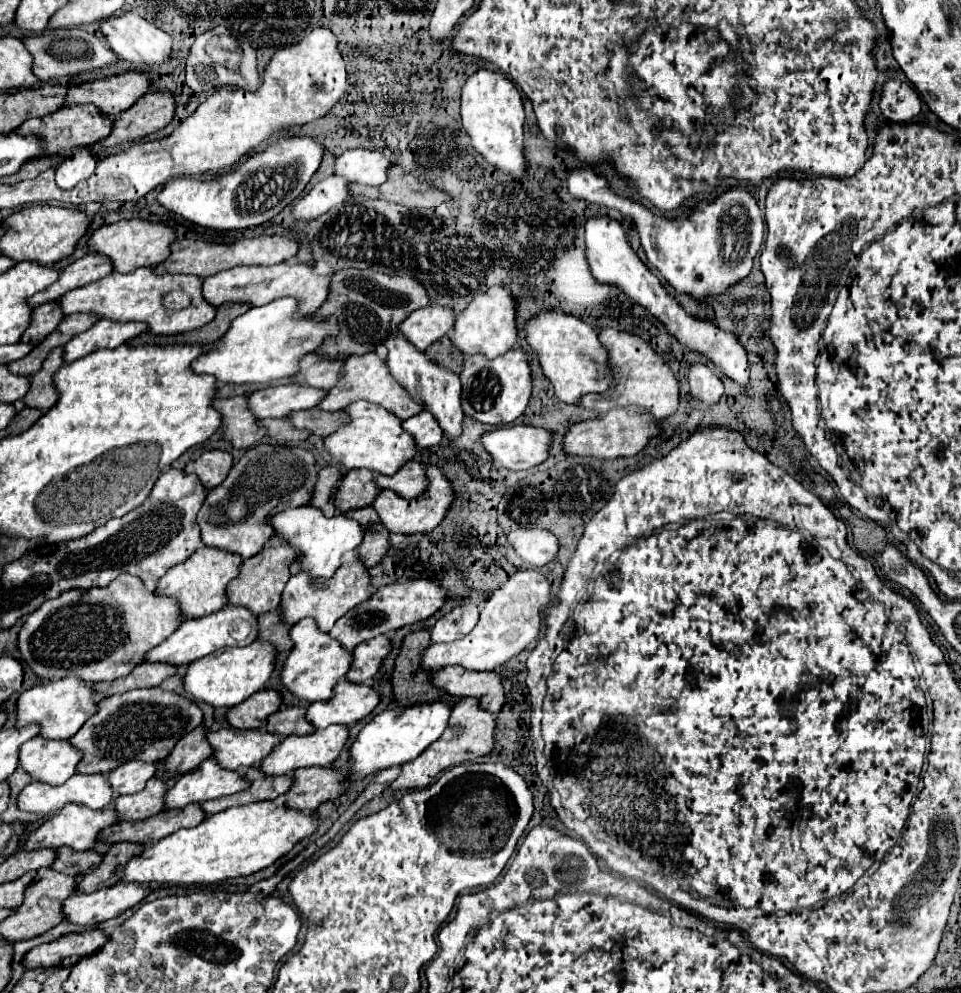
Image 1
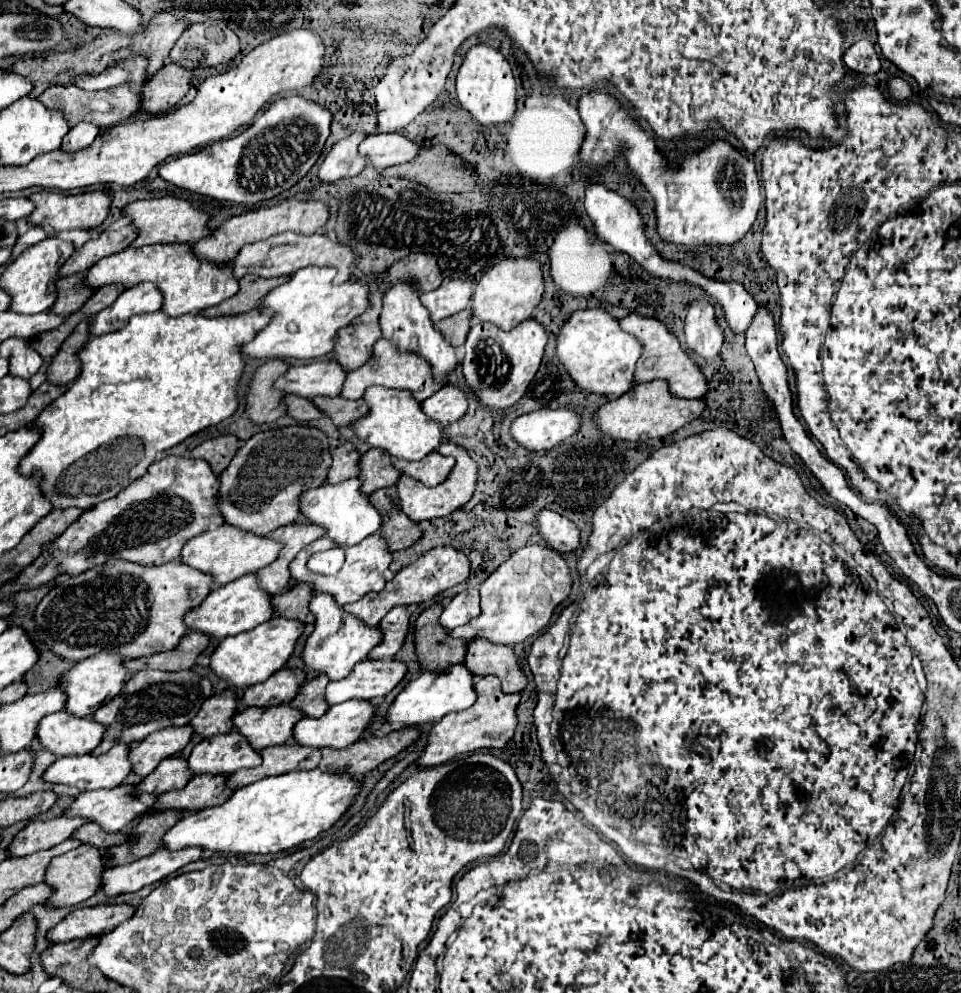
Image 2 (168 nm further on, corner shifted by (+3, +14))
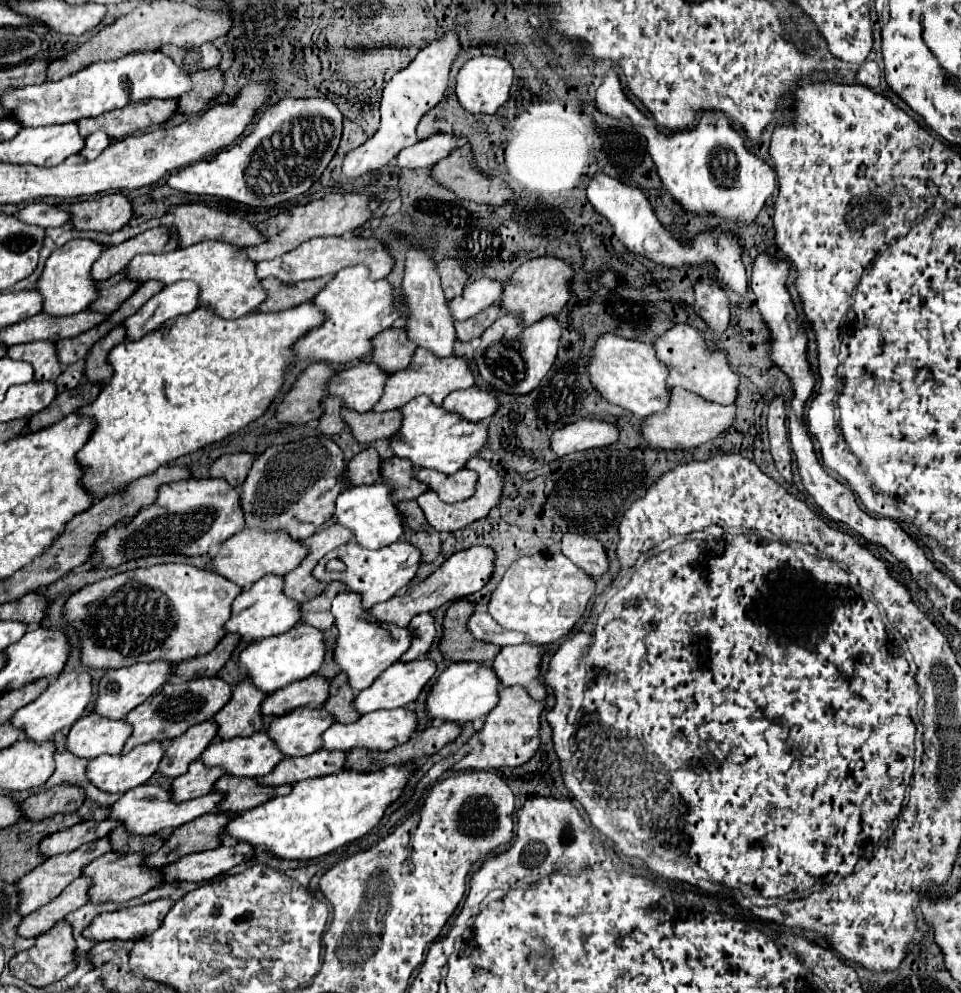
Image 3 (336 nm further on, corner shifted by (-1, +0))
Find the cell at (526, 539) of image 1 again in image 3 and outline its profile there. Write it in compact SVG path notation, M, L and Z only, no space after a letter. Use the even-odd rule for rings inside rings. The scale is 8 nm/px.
M566 532L560 540L560 552L594 578L600 578L608 568L608 556L602 544L584 534Z

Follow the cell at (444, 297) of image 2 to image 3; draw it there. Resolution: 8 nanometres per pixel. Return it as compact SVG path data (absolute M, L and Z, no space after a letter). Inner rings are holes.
M488 278L468 282L464 286L464 292L458 298L448 302L448 310L454 322L464 322L476 316L478 312L482 312L486 306L496 304L500 298L500 292L502 292L502 286Z

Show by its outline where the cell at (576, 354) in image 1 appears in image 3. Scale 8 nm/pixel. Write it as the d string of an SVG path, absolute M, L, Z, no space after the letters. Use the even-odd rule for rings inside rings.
M612 332L600 336L592 350L586 364L586 374L590 376L592 388L610 404L620 406L638 418L646 418L658 410L666 410L670 388L666 386L666 366L658 362L654 348L646 342L620 338Z

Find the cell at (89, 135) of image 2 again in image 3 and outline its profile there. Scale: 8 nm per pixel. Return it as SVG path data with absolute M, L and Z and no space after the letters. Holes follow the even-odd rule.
M98 130L98 132L94 132L94 134L90 134L90 136L86 138L86 144L84 144L80 156L88 158L88 160L94 160L108 144L110 144L110 138L108 138L104 132Z

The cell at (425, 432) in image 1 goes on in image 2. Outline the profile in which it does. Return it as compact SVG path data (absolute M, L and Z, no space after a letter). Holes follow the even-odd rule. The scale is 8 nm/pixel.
M448 384L442 390L438 390L434 396L426 398L422 402L422 408L432 420L436 420L442 426L448 426L466 414L468 398L458 386Z

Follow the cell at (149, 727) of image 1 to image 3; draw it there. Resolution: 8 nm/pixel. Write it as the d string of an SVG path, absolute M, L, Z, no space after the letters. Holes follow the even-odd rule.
M200 678L200 680L164 684L146 702L142 702L130 714L126 714L124 722L128 722L132 726L132 734L126 740L122 754L130 752L138 744L172 740L176 736L184 734L188 728L210 720L230 700L230 692L232 692L232 688L220 678Z

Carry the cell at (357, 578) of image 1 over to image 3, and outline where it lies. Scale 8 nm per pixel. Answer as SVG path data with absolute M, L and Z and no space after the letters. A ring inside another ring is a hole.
M348 542L348 544L342 544L338 546L336 550L332 550L330 554L326 554L318 564L316 568L312 570L312 576L318 580L318 582L342 582L346 586L346 592L354 592L354 594L360 594L362 598L362 606L364 608L372 608L374 604L380 604L380 602L386 602L390 600L396 590L400 590L402 586L406 586L416 570L420 566L420 552L408 544L408 542L394 542L390 546L384 546L380 550L366 550L354 542ZM332 558L340 558L344 564L346 564L346 572L326 572L326 562L332 560Z

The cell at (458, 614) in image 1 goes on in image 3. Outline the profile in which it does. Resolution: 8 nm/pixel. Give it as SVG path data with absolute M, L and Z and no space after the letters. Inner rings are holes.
M474 612L468 618L468 630L476 640L484 640L484 642L492 642L496 646L508 646L508 644L522 644L524 638L522 634L514 634L508 630L502 630L502 626L498 626L488 612Z

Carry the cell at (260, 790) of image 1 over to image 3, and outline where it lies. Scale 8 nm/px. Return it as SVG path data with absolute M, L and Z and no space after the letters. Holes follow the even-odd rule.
M318 750L314 754L302 756L302 758L282 758L278 766L268 776L258 778L260 786L282 786L282 784L294 784L308 778L328 776L344 766L344 752L328 752Z

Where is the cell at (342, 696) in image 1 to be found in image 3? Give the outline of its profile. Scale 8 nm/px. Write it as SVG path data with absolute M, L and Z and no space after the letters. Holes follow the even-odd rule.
M418 658L412 662L396 662L392 664L388 670L384 670L370 688L358 692L352 700L356 712L364 714L364 712L374 712L374 710L390 710L390 708L402 708L410 702L414 702L420 694L420 690L426 686L426 682L434 676L436 672L436 664L430 658Z

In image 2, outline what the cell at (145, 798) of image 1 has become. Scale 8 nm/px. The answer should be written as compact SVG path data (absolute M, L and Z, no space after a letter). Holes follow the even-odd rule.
M166 758L160 762L160 766L152 774L148 774L136 786L136 790L164 794L164 792L170 792L176 788L184 788L192 776L194 776L194 772L190 772L184 758Z

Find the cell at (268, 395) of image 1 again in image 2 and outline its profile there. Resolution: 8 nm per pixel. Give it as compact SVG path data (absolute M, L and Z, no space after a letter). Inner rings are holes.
M334 360L312 362L304 366L290 368L284 376L278 378L276 388L286 394L298 394L306 398L314 396L340 396L346 370Z

